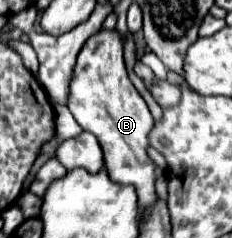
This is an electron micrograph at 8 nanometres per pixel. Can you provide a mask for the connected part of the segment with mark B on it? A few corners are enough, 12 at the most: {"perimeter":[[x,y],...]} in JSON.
{"perimeter":[[117,29],[87,39],[67,107],[105,171],[157,199],[153,117]]}

